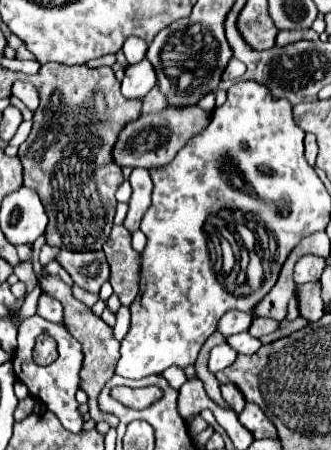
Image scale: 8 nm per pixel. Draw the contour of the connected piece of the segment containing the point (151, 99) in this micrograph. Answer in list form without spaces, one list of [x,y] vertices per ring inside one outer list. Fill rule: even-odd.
[[[155,88],[143,98],[143,106],[141,106],[141,114],[149,114],[149,112],[159,112],[163,108],[163,94],[159,94]]]

